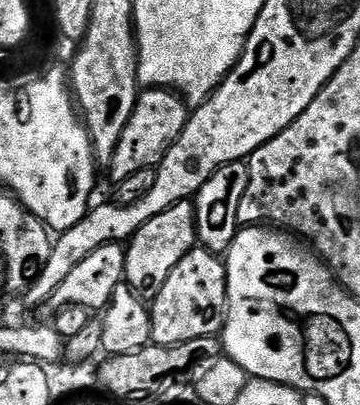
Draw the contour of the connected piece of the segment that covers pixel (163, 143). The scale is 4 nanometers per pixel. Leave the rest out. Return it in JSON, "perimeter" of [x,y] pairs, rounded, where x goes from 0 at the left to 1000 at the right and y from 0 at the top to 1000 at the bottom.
{"perimeter":[[[400,222],[369,269],[369,289],[358,289],[358,309],[347,309],[347,328],[336,328],[325,378],[314,378],[314,398],[303,415],[306,449],[325,454],[392,417],[439,415],[458,378],[469,378],[469,368],[481,368],[492,338],[503,338],[519,306],[522,281],[522,257],[511,254],[506,235],[483,222]]]}

